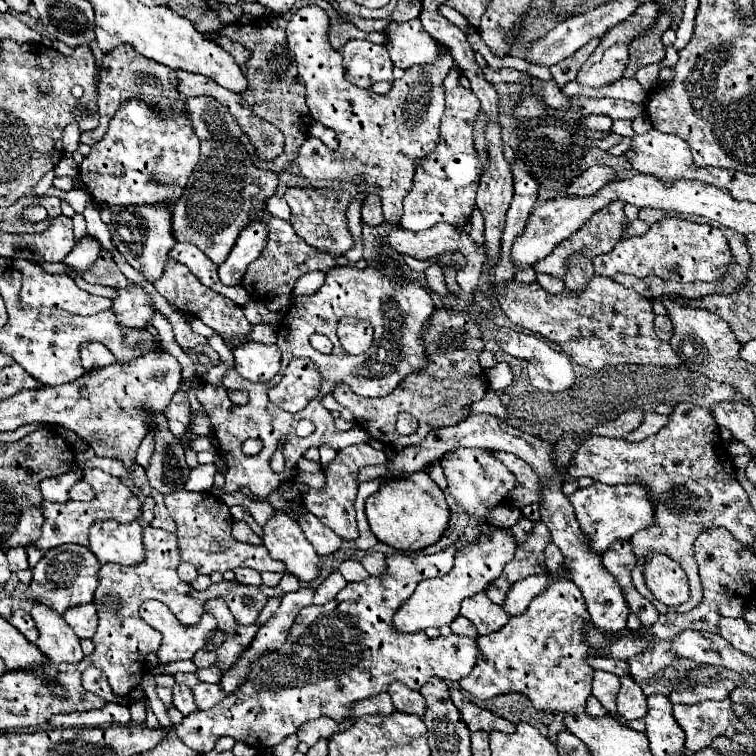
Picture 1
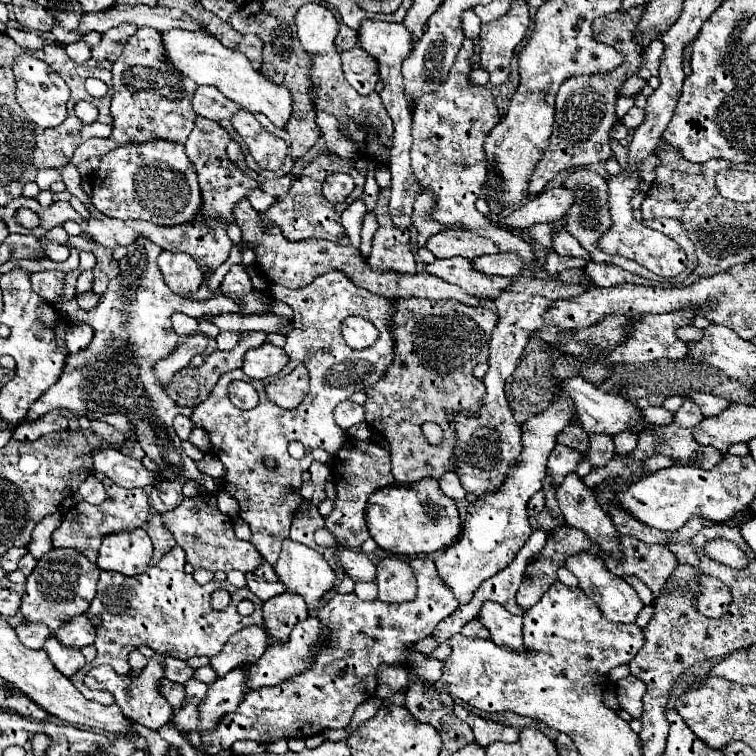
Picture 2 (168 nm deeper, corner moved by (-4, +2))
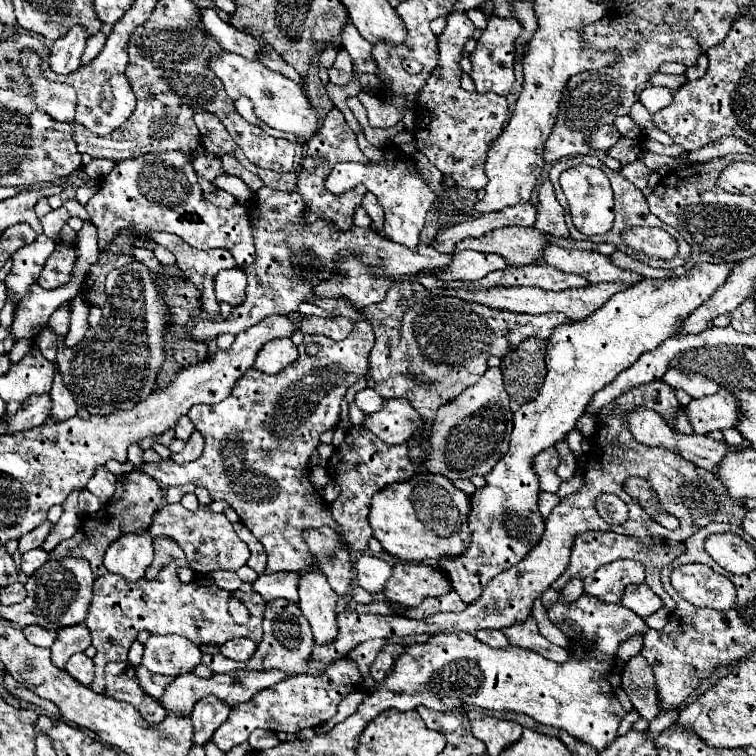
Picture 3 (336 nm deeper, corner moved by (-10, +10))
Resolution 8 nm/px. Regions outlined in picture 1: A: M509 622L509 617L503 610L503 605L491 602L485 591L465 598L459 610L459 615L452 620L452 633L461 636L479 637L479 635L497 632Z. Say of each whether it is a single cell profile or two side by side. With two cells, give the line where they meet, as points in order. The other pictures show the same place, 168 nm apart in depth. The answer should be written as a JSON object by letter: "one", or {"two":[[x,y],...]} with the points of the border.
{"A":{"two":[[459,615],[463,615],[473,625],[478,635]]}}

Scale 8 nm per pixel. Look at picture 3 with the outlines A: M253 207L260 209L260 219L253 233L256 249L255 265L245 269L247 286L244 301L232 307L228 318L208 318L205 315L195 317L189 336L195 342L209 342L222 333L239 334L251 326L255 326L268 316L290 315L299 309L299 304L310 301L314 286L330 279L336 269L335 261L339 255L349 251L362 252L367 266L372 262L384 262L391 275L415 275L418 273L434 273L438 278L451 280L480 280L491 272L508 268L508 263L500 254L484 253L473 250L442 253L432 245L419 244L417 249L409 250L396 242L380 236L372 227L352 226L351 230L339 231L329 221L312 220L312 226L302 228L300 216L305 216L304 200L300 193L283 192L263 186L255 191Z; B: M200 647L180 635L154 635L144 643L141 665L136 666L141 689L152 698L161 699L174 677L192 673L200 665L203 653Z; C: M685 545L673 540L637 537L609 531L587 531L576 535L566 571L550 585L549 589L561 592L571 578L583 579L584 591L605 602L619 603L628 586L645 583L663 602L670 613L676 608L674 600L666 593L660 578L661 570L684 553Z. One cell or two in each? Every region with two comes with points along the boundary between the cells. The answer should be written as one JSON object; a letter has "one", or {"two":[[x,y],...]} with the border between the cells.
{"A":{"two":[[453,254],[443,270],[435,269],[433,272]]},"B":{"two":[[140,665],[150,671],[173,677]]},"C":{"two":[[583,579],[592,575],[602,565],[620,558],[640,561],[644,566],[645,582]]}}

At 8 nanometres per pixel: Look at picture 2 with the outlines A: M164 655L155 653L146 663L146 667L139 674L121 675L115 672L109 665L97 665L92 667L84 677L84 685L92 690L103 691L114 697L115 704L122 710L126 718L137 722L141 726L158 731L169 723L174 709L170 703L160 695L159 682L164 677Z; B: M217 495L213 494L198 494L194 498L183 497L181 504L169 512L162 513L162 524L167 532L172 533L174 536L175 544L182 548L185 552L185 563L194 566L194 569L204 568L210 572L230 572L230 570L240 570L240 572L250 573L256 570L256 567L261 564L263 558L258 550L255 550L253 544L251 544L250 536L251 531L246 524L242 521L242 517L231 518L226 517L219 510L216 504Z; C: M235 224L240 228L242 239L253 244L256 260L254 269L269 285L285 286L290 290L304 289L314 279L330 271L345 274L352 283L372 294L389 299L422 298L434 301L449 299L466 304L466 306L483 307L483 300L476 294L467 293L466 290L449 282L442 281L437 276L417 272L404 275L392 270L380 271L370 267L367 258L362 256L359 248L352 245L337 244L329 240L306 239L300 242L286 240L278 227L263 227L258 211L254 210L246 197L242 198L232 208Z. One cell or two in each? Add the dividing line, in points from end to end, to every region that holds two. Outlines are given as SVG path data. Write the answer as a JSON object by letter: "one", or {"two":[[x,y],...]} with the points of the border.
{"A":"one","B":{"two":[[232,520],[233,532],[240,539],[248,541]]},"C":"one"}

